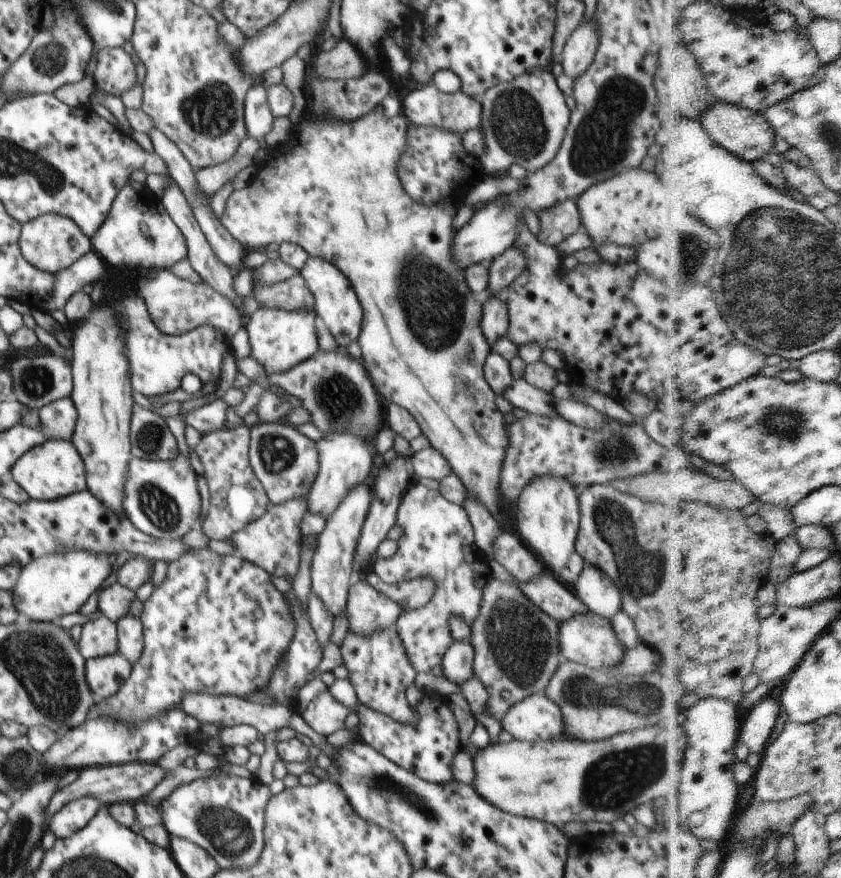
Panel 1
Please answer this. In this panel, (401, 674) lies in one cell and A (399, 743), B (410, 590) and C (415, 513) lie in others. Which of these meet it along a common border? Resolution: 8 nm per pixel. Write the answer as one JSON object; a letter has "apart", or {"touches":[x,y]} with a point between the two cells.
{"A":{"touches":[391,717]},"B":"apart","C":{"touches":[405,649]}}

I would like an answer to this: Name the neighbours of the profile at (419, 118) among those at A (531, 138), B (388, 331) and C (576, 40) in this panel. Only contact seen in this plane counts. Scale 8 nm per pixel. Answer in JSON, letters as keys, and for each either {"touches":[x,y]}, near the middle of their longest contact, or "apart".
{"A":{"touches":[481,112]},"B":{"touches":[405,116]},"C":"apart"}

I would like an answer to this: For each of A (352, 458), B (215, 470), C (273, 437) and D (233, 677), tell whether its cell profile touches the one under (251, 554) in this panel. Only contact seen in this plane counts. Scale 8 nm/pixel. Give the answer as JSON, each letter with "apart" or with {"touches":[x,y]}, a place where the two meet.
{"A":{"touches":[306,502]},"B":{"touches":[250,522]},"C":{"touches":[288,500]},"D":{"touches":[254,564]}}

